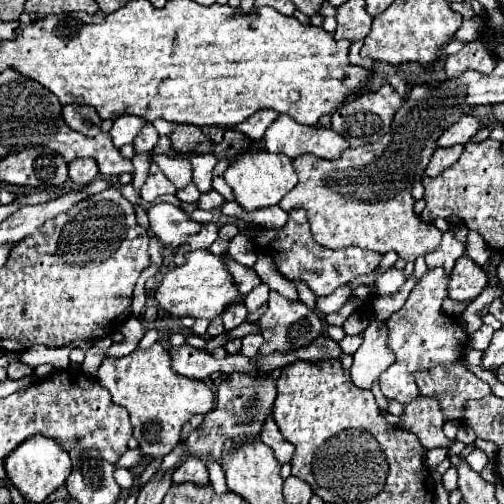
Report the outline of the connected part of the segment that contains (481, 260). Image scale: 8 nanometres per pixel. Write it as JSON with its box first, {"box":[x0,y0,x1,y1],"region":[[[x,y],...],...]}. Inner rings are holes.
{"box":[467,230,491,266],"region":[[[469,230],[469,234],[467,234],[467,256],[471,260],[475,260],[479,266],[485,266],[491,256],[487,242],[483,240],[483,236],[477,230]]]}

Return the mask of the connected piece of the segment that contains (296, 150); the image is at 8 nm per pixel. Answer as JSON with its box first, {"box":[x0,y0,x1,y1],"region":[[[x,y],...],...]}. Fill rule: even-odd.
{"box":[265,114,349,160],"region":[[[279,114],[265,132],[265,148],[269,152],[281,152],[291,160],[307,152],[325,160],[335,160],[341,150],[349,148],[349,142],[331,128],[303,126],[291,116]]]}

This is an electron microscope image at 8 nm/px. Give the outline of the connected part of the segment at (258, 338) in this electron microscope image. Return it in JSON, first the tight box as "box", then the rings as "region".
{"box":[241,334,263,358],"region":[[[249,334],[249,336],[245,336],[243,338],[243,350],[241,350],[241,354],[253,358],[253,356],[259,354],[261,344],[263,344],[263,336],[261,334]]]}

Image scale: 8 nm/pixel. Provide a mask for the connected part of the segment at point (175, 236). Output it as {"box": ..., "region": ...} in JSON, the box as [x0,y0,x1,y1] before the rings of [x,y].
{"box":[147,202,199,248],"region":[[[167,202],[153,204],[147,210],[147,216],[151,230],[159,236],[159,240],[173,248],[181,246],[189,234],[199,232],[199,222],[193,222],[185,212]]]}

